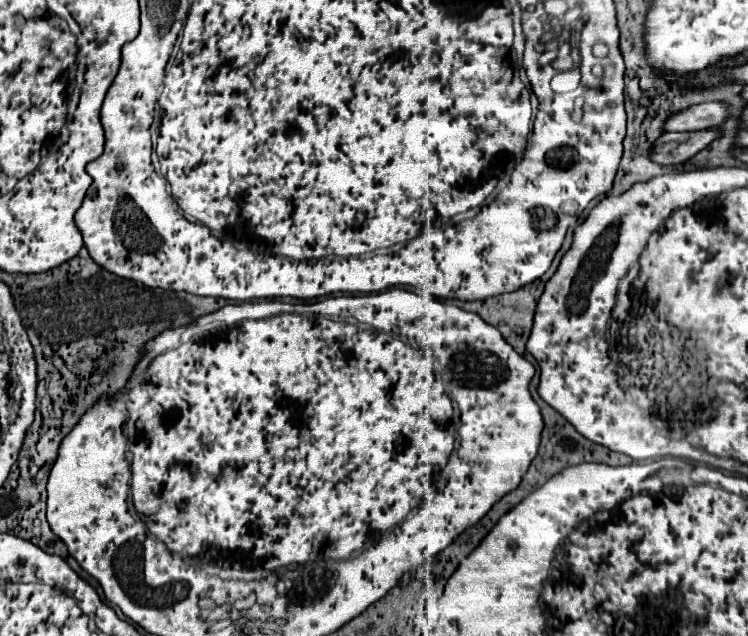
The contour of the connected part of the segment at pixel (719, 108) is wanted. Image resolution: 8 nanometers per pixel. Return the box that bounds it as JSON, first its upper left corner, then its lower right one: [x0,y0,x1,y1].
[664,103,726,131]

